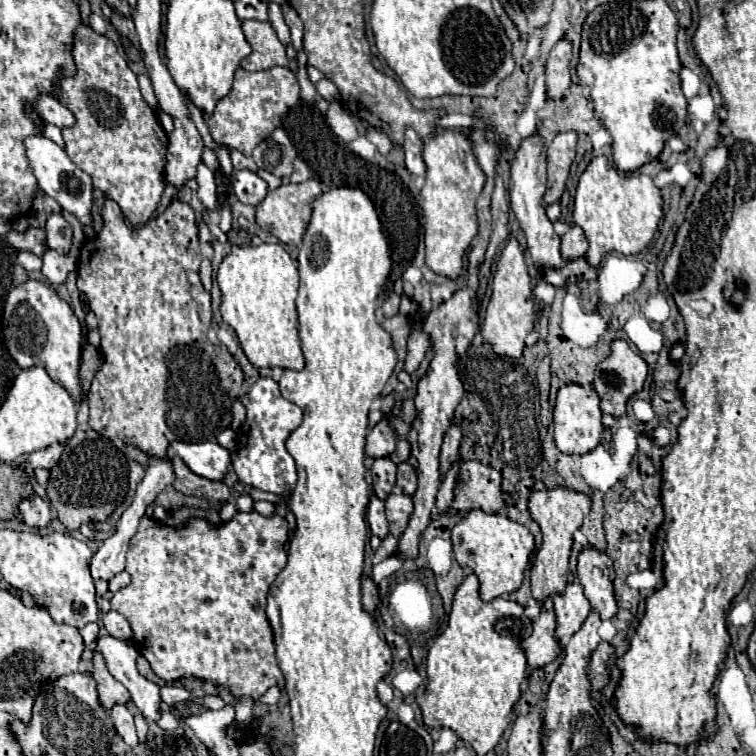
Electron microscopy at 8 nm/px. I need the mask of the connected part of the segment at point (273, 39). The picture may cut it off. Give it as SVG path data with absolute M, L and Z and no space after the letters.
M244 20L242 32L252 46L252 54L246 58L250 64L242 64L246 70L268 70L274 66L286 66L286 48L278 40L270 22Z

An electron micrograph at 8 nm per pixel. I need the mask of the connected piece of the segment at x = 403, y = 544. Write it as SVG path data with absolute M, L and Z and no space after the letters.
M472 130L470 138L474 140L474 152L478 158L478 164L482 166L484 174L486 174L486 184L484 190L476 202L476 210L478 210L478 234L472 240L470 252L468 252L468 278L466 278L466 286L462 286L460 290L456 290L452 294L450 300L442 302L436 310L428 312L422 324L424 334L430 336L432 342L432 350L434 350L434 358L426 370L426 374L420 378L418 382L418 394L416 394L416 420L412 422L412 428L408 432L408 444L412 446L412 456L416 456L418 460L418 488L412 494L414 500L414 514L408 522L408 528L404 530L404 534L400 536L400 546L398 546L398 554L402 558L416 558L418 556L418 538L420 534L428 528L430 518L432 518L432 506L436 502L436 492L440 488L440 446L442 446L442 436L448 430L454 410L458 406L458 402L464 396L464 386L460 382L458 376L458 358L462 354L466 354L466 350L472 344L472 338L478 334L480 324L478 324L478 312L474 308L474 302L478 298L478 268L484 262L484 252L488 248L490 242L490 234L492 234L492 214L490 214L490 198L492 198L492 190L494 190L494 176L496 176L496 162L498 162L498 154L502 150L502 144L496 140L496 146L488 144L486 138L478 132Z

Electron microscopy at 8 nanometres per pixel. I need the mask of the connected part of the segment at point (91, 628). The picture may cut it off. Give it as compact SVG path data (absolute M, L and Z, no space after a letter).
M96 622L86 624L86 626L80 630L80 634L82 634L82 638L84 638L84 644L86 644L88 648L92 648L94 642L96 642L96 638L98 638L98 624L96 624Z

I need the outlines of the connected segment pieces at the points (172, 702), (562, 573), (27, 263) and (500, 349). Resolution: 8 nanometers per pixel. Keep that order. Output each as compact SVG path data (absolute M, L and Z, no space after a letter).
M162 686L160 692L162 692L162 700L164 700L168 706L176 706L176 704L180 704L180 702L196 702L196 704L200 702L200 700L196 700L186 688Z
M556 486L552 490L536 490L528 498L528 512L538 522L542 530L542 548L536 552L530 580L532 580L532 594L542 604L546 596L560 594L568 582L568 558L572 550L572 534L582 526L584 516L590 512L592 500L588 494Z
M20 252L18 254L18 262L28 270L28 272L34 272L34 270L40 270L42 268L42 256L36 256L32 252Z
M512 238L496 262L496 272L492 278L492 296L486 308L486 318L482 324L482 338L498 356L520 358L524 350L524 340L534 328L534 298L530 288L530 276L526 274L524 254L518 242Z

